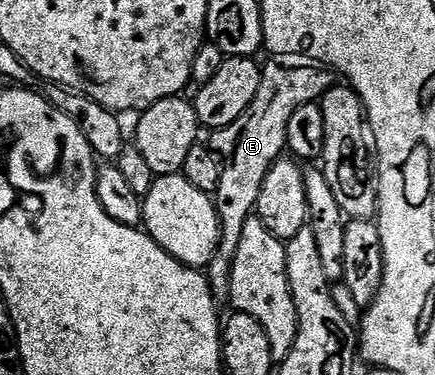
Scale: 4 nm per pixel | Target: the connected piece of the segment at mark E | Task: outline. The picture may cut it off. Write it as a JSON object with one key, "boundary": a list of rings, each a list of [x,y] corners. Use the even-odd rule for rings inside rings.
{"boundary":[[[279,57],[268,60],[262,64],[261,85],[257,97],[253,97],[253,105],[249,105],[233,125],[216,130],[212,134],[215,136],[209,140],[223,165],[221,185],[213,196],[219,218],[219,244],[217,253],[213,253],[213,261],[205,268],[211,292],[219,305],[226,304],[231,298],[233,261],[241,245],[245,221],[256,214],[257,197],[261,197],[261,185],[265,185],[269,169],[287,151],[289,117],[293,117],[301,105],[322,100],[325,92],[333,86],[332,72],[322,65],[303,61],[300,67],[290,67],[287,64],[290,62]]]}

